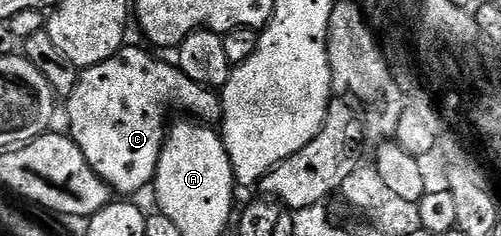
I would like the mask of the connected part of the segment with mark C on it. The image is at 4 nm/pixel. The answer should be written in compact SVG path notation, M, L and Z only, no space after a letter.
M124 47L117 55L82 70L77 87L66 102L67 113L71 116L69 136L77 143L93 171L116 194L139 193L155 180L165 142L163 116L170 109L188 109L192 118L203 123L219 123L223 119L223 99L214 89L207 89L201 83L193 83L174 64L166 65L143 49Z

